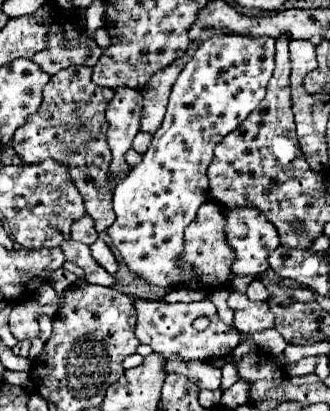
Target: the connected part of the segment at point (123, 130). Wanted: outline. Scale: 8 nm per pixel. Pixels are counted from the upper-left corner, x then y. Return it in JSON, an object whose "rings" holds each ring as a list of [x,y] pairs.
{"rings":[[[120,87],[114,91],[114,97],[106,109],[106,119],[110,123],[106,137],[112,151],[112,163],[108,167],[108,189],[116,187],[116,183],[130,171],[124,155],[132,147],[132,139],[140,131],[140,109],[140,91],[130,87]]]}

